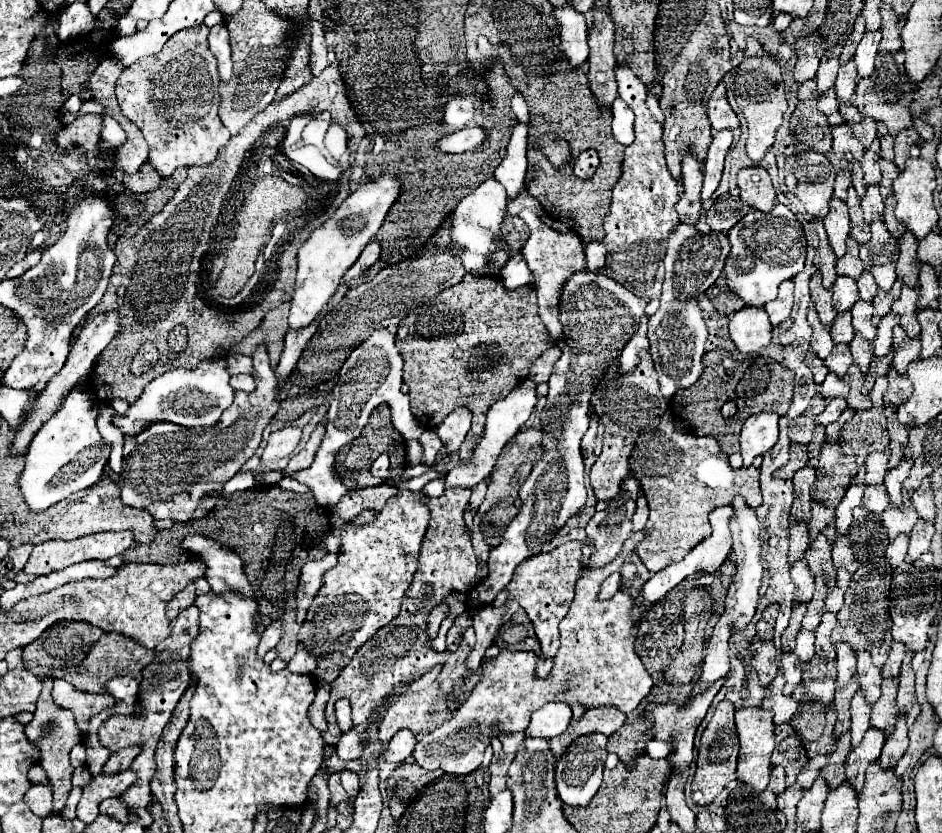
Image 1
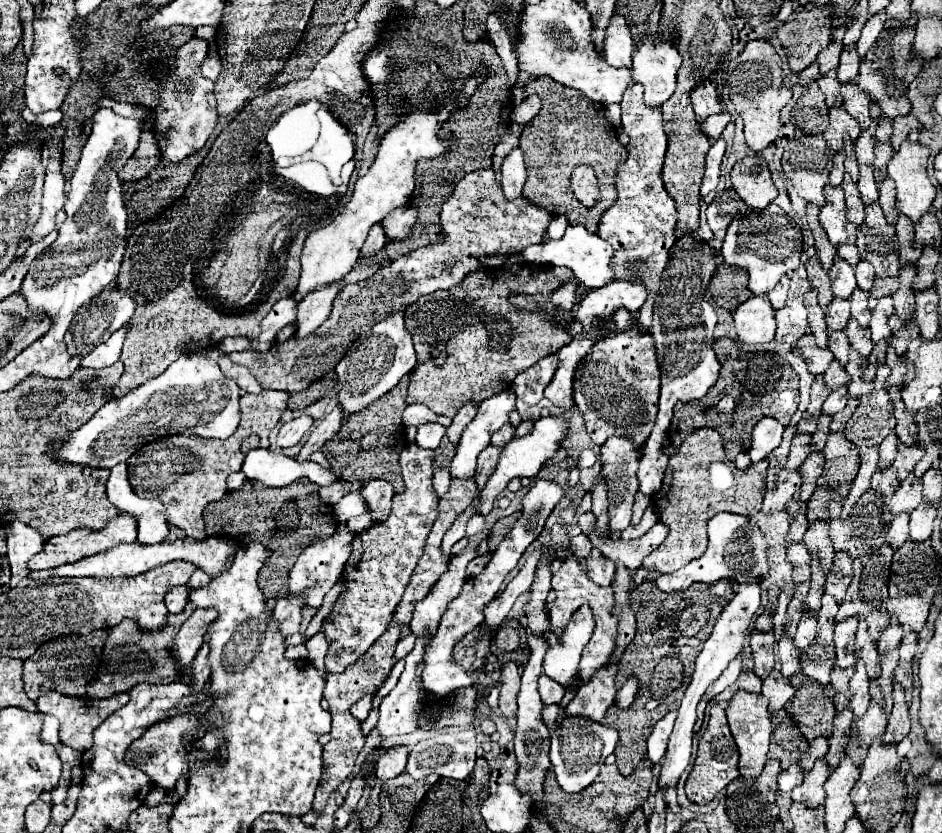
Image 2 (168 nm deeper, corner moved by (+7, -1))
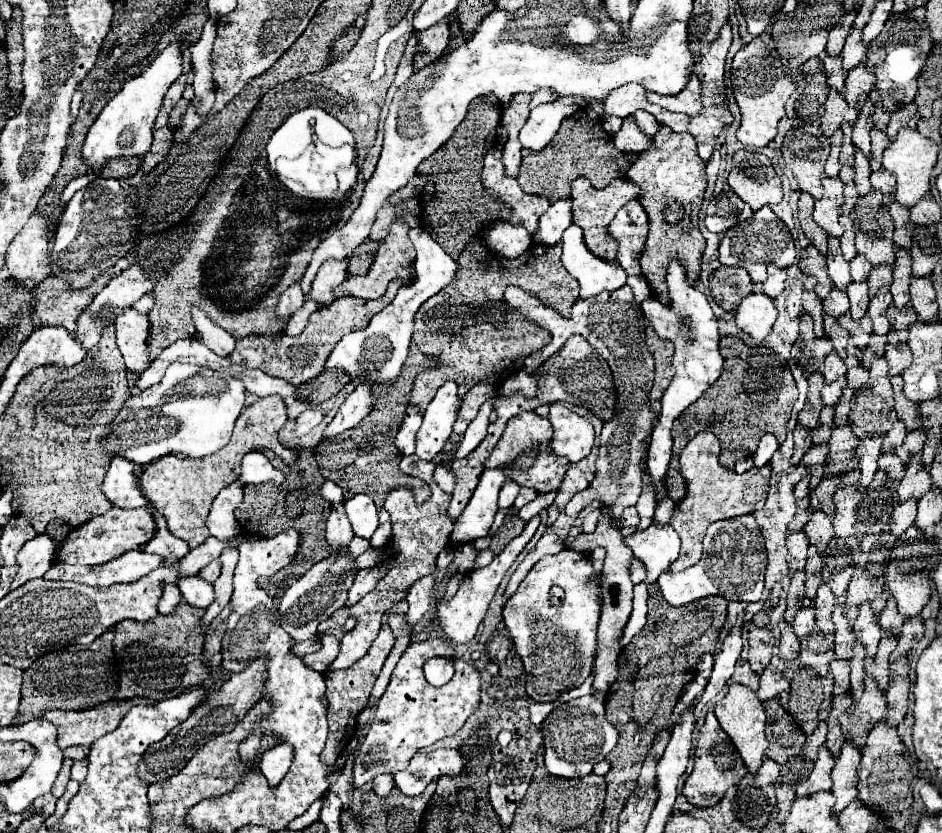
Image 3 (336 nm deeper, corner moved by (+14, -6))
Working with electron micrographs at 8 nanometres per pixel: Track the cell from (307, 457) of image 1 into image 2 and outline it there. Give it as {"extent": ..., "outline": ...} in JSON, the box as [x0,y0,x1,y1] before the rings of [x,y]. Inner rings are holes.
{"extent":[298,407,344,463],"outline":[[[336,407],[324,421],[320,421],[320,425],[316,425],[316,429],[312,431],[312,435],[310,435],[308,441],[306,441],[306,445],[304,445],[302,451],[300,451],[298,461],[302,463],[302,461],[306,461],[306,457],[308,457],[310,453],[320,451],[322,445],[324,445],[326,441],[330,441],[330,439],[338,433],[338,429],[342,427],[342,421],[344,421],[344,411],[342,411],[340,407]]]}

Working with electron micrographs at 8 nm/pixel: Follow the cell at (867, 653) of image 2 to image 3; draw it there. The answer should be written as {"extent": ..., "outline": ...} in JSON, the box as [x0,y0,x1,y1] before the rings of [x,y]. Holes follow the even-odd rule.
{"extent":[855,602,881,658],"outline":[[[867,602],[861,604],[861,608],[859,608],[859,616],[855,620],[855,630],[859,632],[859,640],[865,646],[867,656],[873,658],[873,654],[877,652],[877,644],[881,640],[881,628],[879,628],[877,618]]]}

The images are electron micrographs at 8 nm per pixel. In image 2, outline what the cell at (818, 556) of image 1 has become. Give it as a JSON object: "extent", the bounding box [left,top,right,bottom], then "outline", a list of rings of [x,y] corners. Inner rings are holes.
{"extent":[804,521,834,573],"outline":[[[814,521],[810,523],[806,535],[804,535],[804,545],[808,547],[810,553],[818,555],[820,567],[828,573],[832,567],[832,559],[834,559],[834,547],[830,541],[830,525],[828,521]]]}

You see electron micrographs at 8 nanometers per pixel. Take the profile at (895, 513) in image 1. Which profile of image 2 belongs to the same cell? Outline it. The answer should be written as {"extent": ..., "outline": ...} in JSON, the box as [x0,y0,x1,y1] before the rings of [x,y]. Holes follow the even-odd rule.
{"extent":[890,473,922,515],"outline":[[[910,473],[902,485],[898,487],[898,491],[894,493],[892,501],[890,501],[890,513],[898,515],[902,511],[914,511],[922,501],[922,487],[920,487],[920,479]]]}

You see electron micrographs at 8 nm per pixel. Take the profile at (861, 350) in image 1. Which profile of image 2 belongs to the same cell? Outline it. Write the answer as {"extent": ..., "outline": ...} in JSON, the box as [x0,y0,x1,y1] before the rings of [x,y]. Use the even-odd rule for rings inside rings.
{"extent":[846,319,874,355],"outline":[[[850,319],[848,325],[846,325],[846,333],[848,333],[848,339],[850,339],[850,345],[860,351],[862,355],[870,355],[874,343],[870,339],[870,331],[868,327],[860,327],[860,323],[856,323],[856,319]]]}

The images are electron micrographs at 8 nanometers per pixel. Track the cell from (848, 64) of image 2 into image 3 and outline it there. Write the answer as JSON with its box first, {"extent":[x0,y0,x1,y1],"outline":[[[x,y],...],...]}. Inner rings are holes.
{"extent":[841,32,865,70],"outline":[[[851,32],[847,36],[847,42],[843,46],[843,52],[841,52],[841,60],[843,60],[843,68],[845,70],[851,70],[855,66],[859,66],[865,58],[865,46],[861,44],[861,32]]]}

